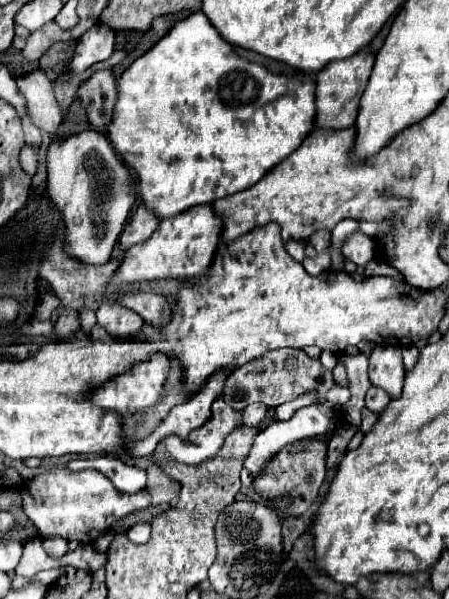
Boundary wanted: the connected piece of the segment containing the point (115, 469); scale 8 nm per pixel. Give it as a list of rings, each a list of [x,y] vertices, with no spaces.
[[[100,455],[96,459],[76,459],[68,463],[68,469],[72,471],[80,471],[80,469],[96,469],[100,473],[104,473],[118,491],[122,493],[136,493],[142,491],[146,487],[146,471],[122,463],[116,457],[106,457]]]

